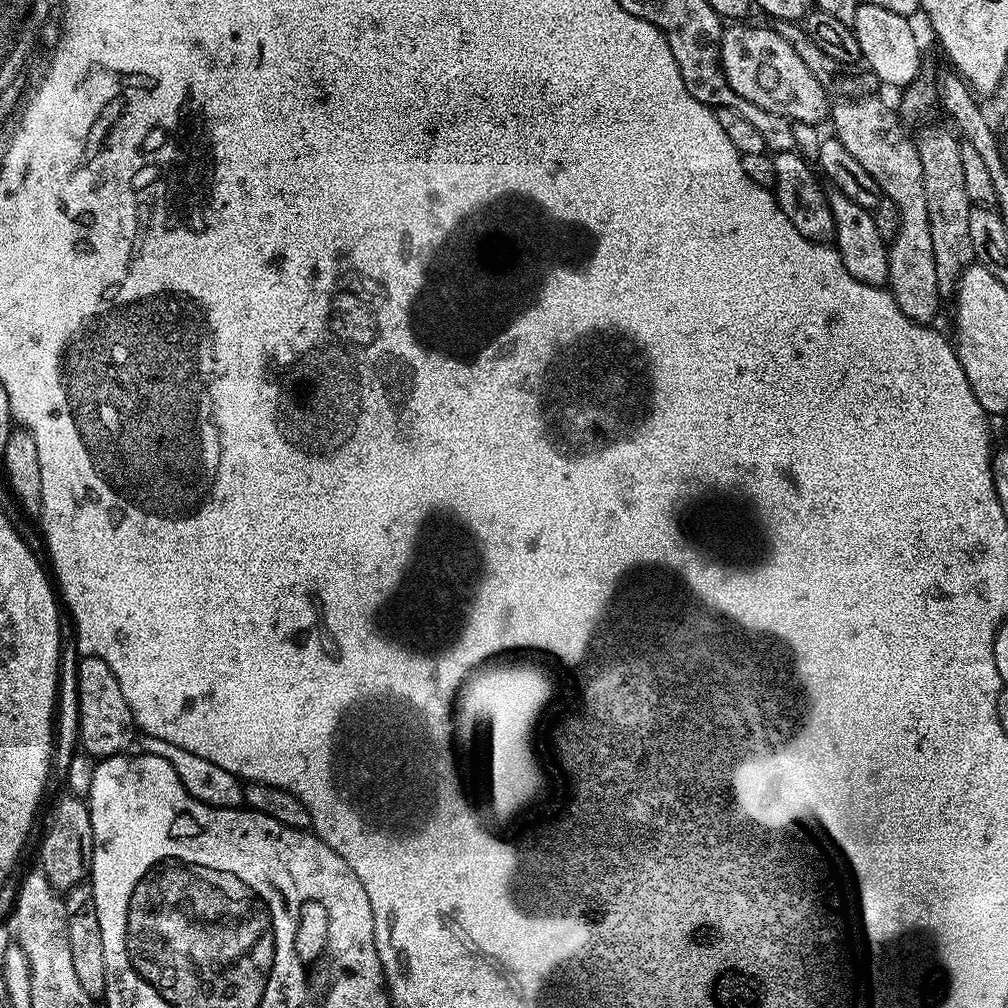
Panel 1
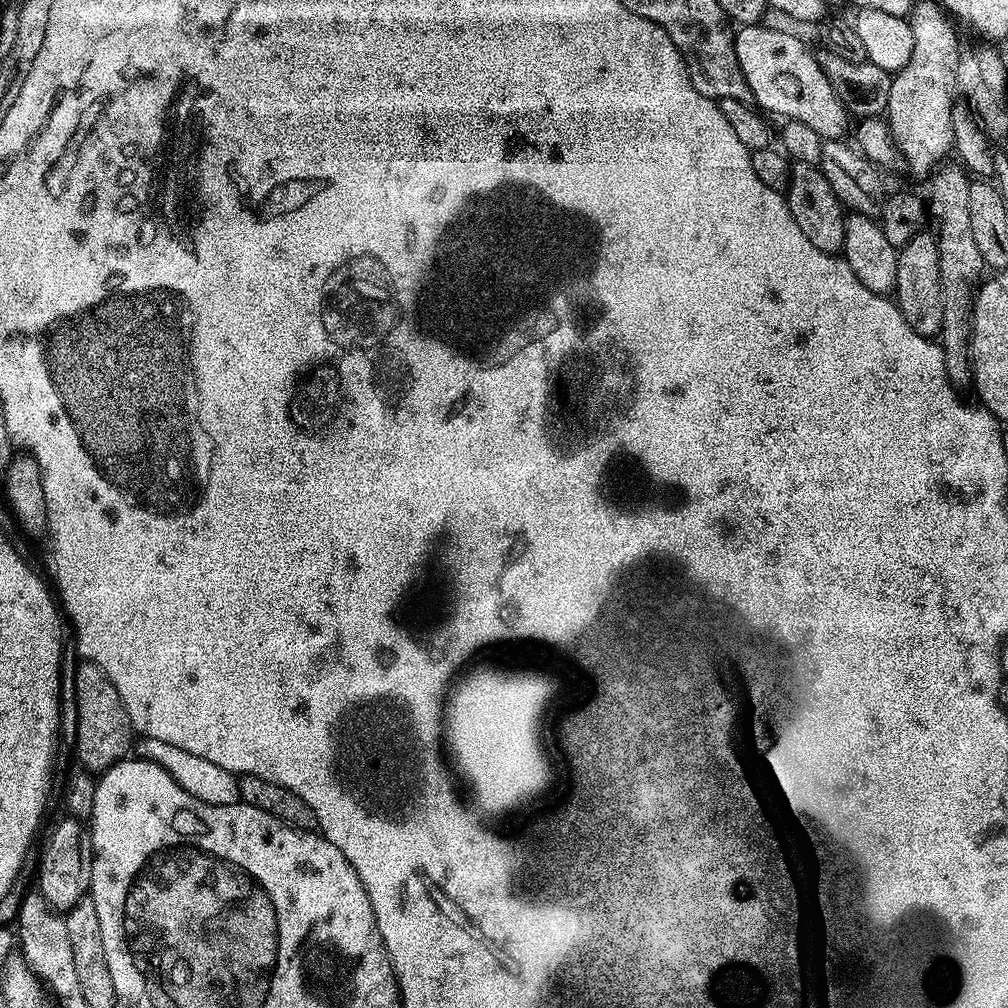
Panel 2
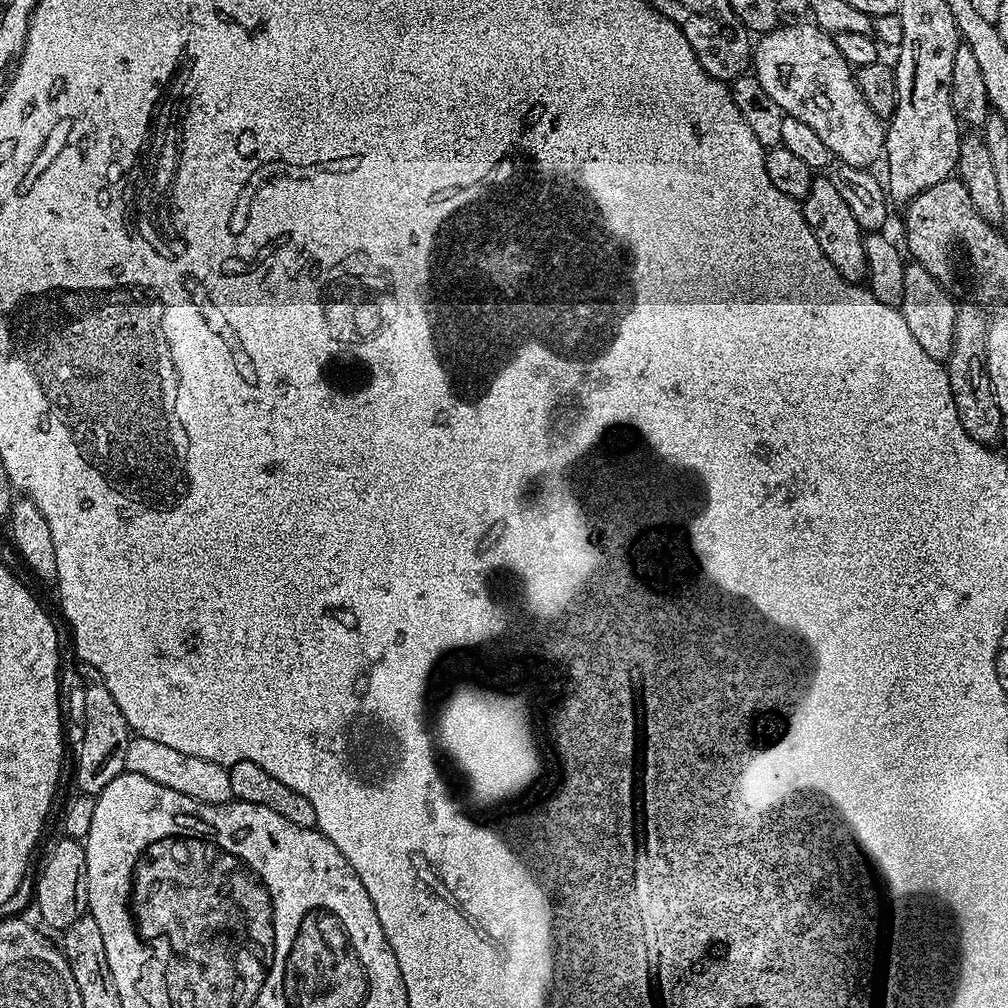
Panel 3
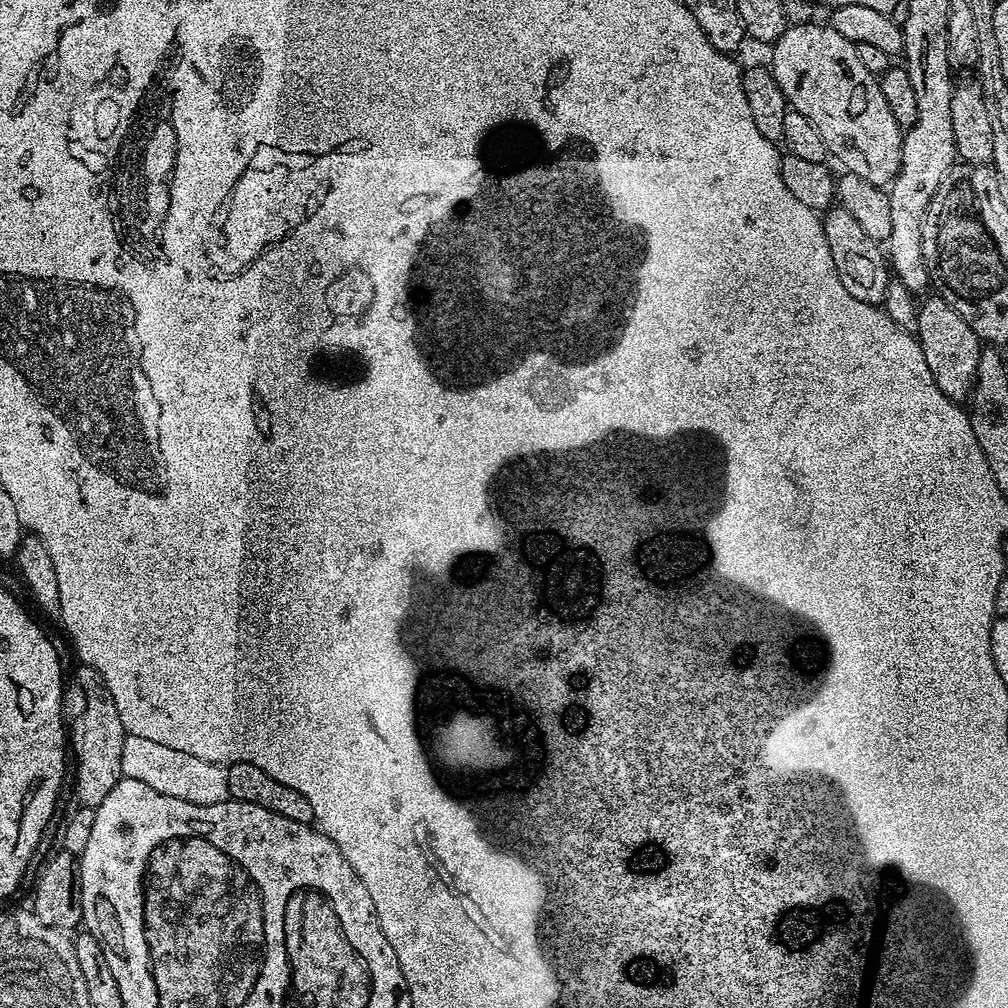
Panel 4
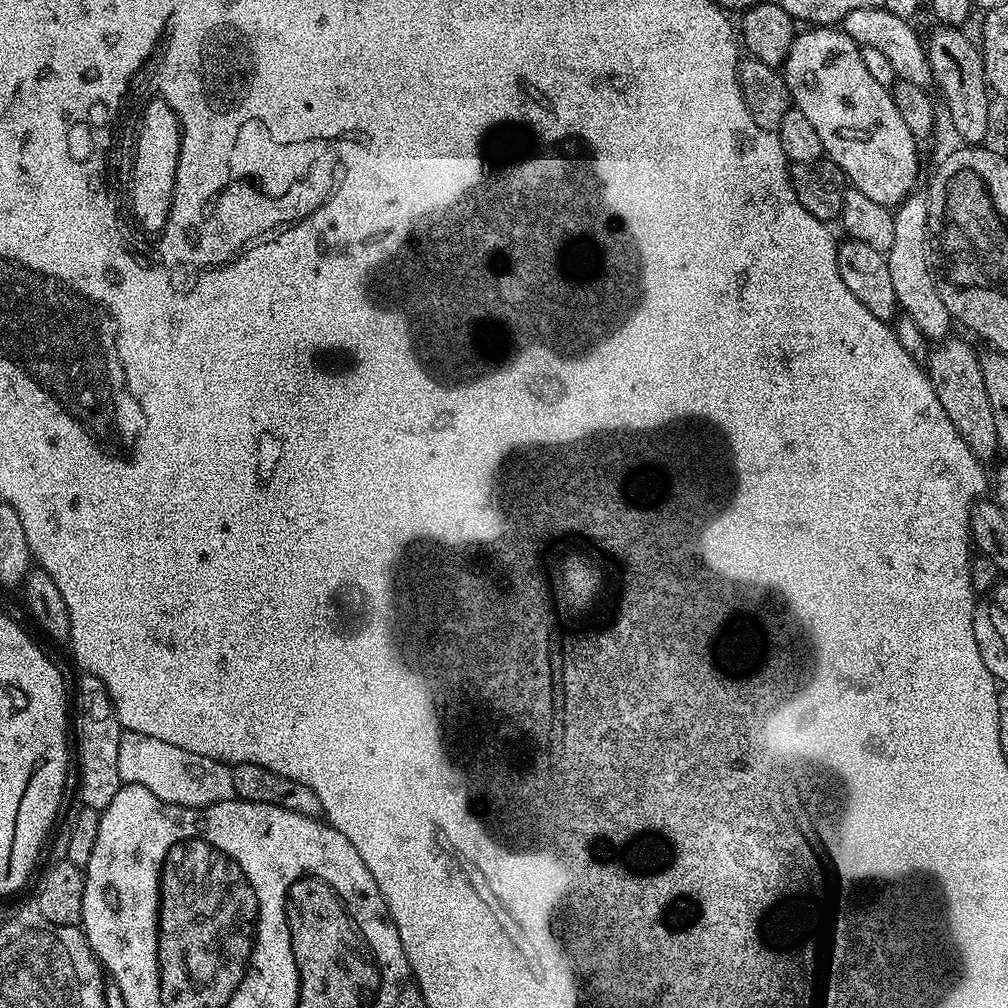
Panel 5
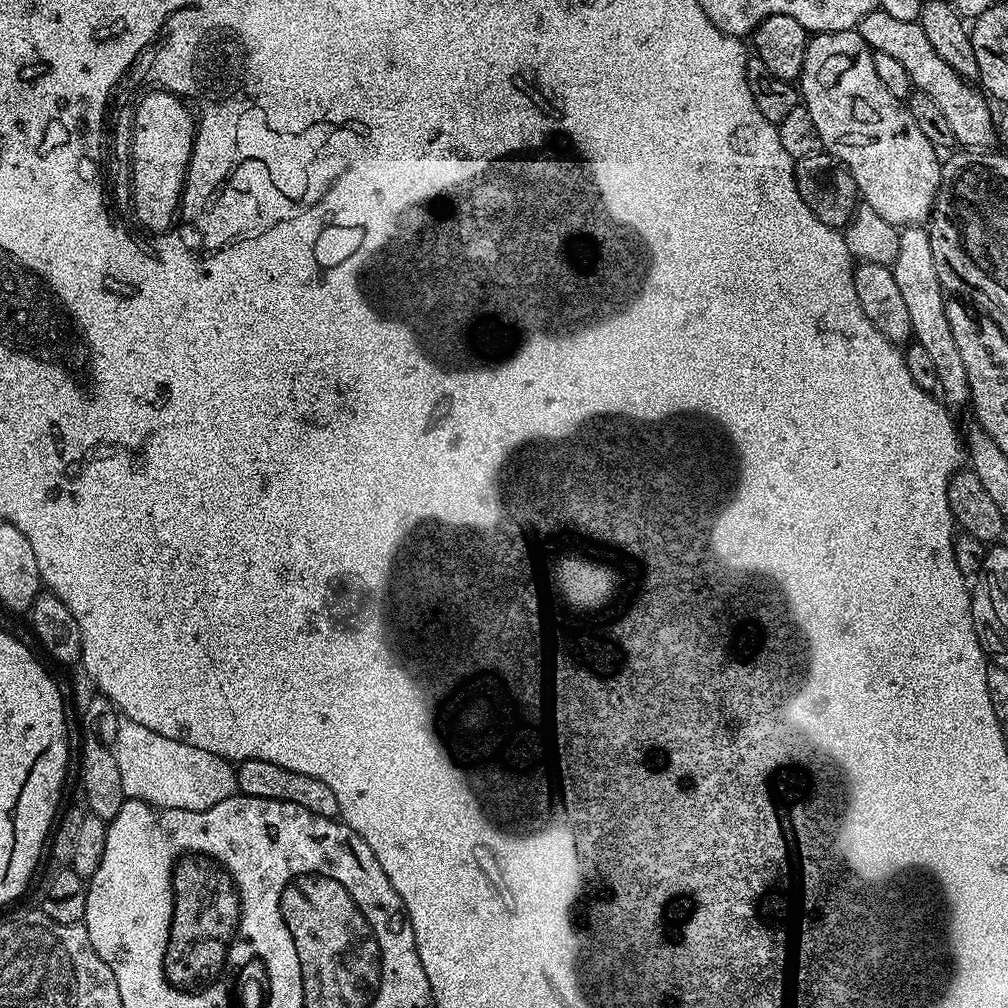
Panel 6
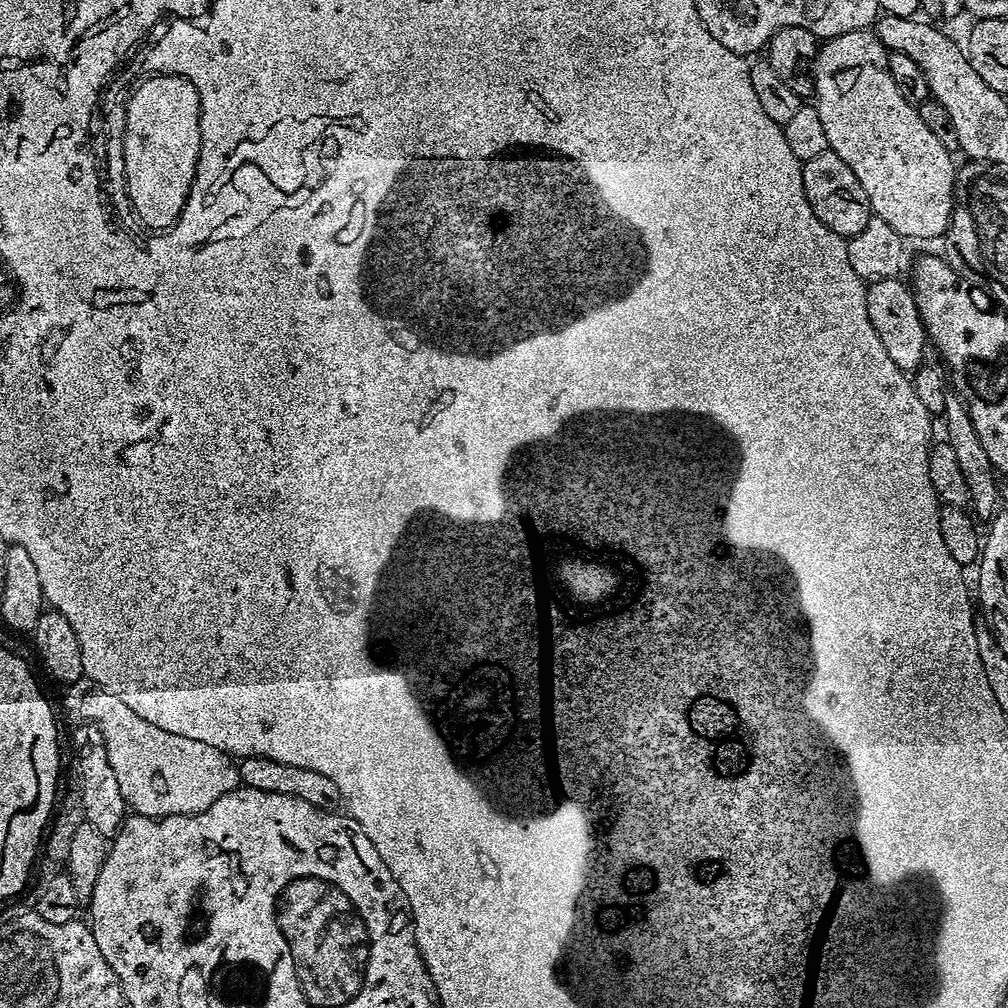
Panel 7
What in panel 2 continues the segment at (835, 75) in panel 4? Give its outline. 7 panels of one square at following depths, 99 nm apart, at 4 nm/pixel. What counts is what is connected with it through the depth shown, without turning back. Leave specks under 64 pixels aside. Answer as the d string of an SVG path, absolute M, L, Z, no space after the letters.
M746 24L735 33L738 63L740 63L746 82L749 84L751 99L765 113L777 112L784 120L806 122L806 126L810 126L810 130L814 130L825 140L841 139L845 135L844 131L848 128L850 113L838 98L834 86L830 86L822 66L816 61L816 52L808 49L792 32L783 32L780 28L764 27L760 24Z

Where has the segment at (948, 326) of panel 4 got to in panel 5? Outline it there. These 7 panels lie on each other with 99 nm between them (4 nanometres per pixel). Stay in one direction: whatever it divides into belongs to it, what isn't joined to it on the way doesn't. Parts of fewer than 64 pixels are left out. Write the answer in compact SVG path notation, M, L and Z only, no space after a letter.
M947 338L929 351L926 371L934 386L934 394L938 394L938 402L942 402L942 410L946 410L946 418L950 418L950 422L954 422L954 430L962 434L962 442L974 450L981 462L989 462L997 459L995 456L1000 452L1000 443L980 362L981 357L976 356L966 341Z

